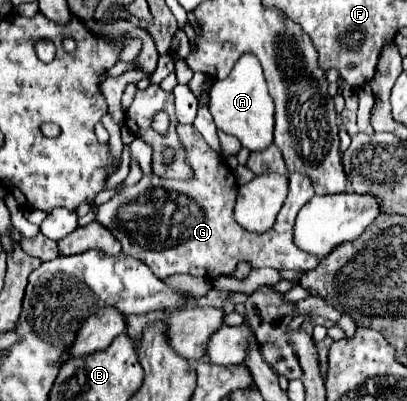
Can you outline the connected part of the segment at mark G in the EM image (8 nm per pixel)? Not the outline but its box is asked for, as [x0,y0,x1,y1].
[98,124,320,276]

